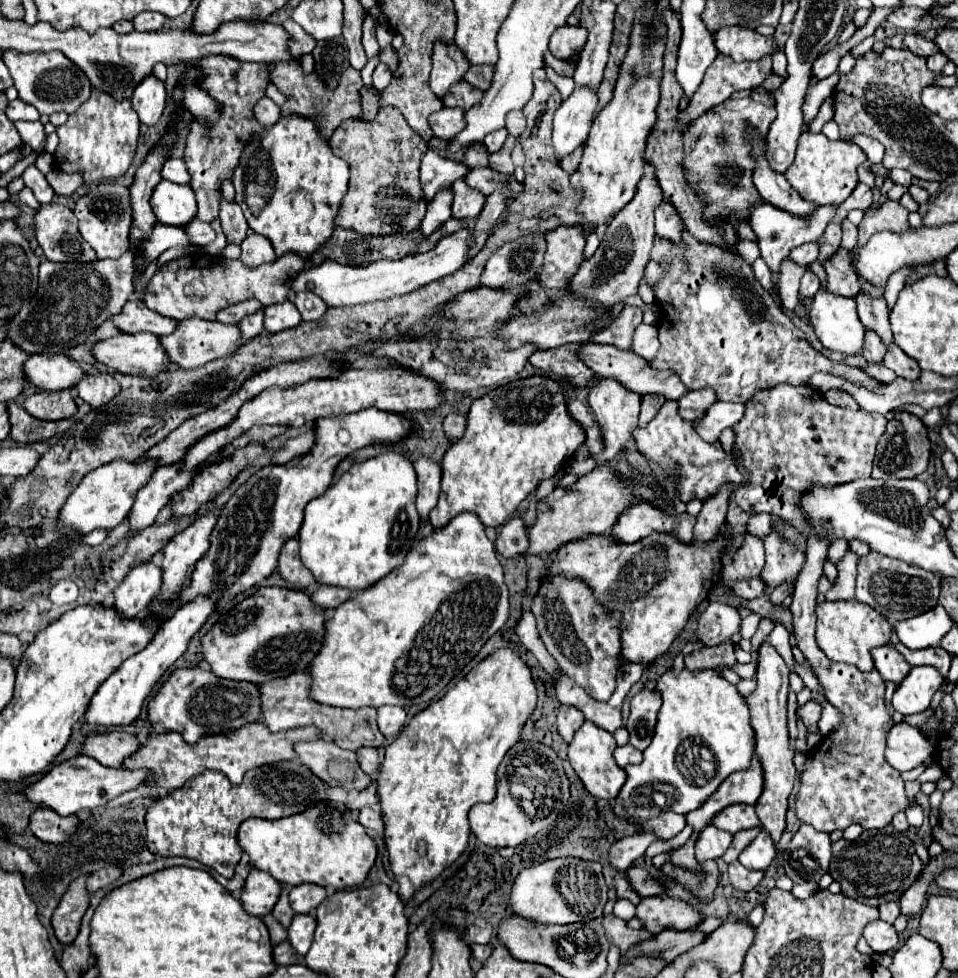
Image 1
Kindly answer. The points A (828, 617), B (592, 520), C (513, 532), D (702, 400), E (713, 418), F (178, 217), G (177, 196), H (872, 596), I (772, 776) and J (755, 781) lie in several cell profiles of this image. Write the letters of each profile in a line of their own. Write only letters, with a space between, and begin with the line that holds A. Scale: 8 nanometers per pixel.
A
B
C
D
E
F G
H
I
J

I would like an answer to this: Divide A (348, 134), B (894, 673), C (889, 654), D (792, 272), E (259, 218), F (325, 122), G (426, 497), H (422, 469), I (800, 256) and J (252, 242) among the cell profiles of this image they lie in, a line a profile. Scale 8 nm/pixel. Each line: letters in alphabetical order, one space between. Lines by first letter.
A
B C
D
E
F
G H
I
J

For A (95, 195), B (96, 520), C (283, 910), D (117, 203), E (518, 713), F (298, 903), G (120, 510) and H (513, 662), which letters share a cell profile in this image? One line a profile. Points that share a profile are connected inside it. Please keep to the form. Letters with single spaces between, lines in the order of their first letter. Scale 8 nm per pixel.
A D
B G
C
E H
F

